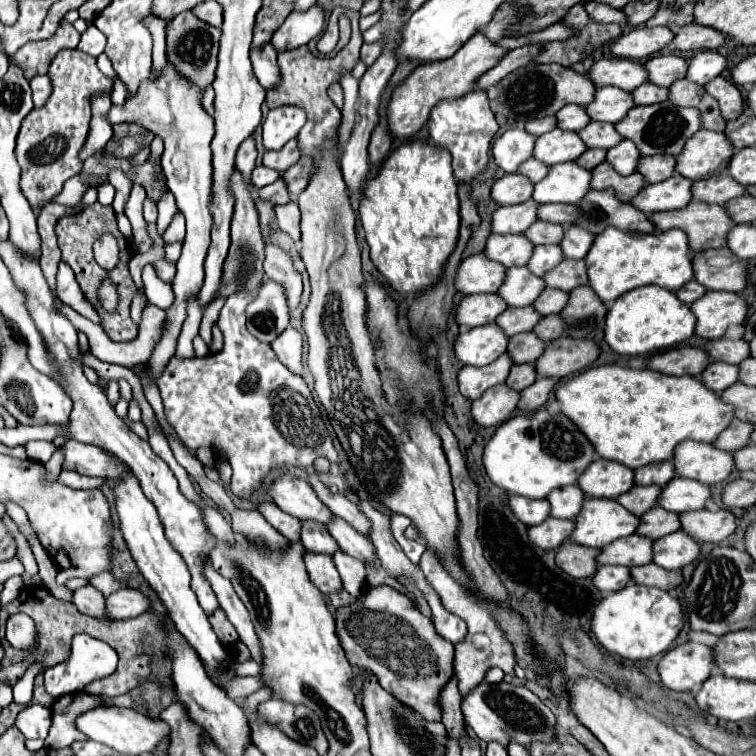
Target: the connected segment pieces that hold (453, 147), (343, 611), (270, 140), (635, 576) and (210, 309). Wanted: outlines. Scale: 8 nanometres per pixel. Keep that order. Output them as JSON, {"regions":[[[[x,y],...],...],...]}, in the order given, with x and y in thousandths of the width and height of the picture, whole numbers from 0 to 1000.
{"regions":[[[[631,118],[604,131],[586,131],[575,139],[575,144],[567,152],[567,179],[570,187],[581,194],[591,194],[599,205],[599,229],[602,237],[610,242],[623,242],[626,234],[636,226],[642,226],[647,216],[647,200],[649,187],[660,171],[655,152],[647,142],[644,123]]],[[[488,776],[483,787],[464,803],[451,803],[443,811],[446,843],[456,858],[459,874],[467,882],[480,882],[499,893],[507,911],[520,917],[533,933],[544,935],[560,954],[581,954],[581,909],[599,893],[599,851],[591,851],[546,795],[512,776]]],[[[366,142],[358,144],[348,163],[348,192],[351,197],[369,197],[382,184],[393,181],[406,155],[398,142]]],[[[866,745],[851,750],[835,750],[835,769],[843,774],[861,774],[877,782],[890,782],[901,771],[901,758],[877,755],[877,750],[866,750]]],[[[290,393],[284,396],[274,407],[269,411],[269,419],[266,423],[266,429],[263,433],[263,443],[278,459],[279,450],[280,450],[280,433],[286,429],[286,425],[290,421],[291,411],[299,398],[299,394]]]]}

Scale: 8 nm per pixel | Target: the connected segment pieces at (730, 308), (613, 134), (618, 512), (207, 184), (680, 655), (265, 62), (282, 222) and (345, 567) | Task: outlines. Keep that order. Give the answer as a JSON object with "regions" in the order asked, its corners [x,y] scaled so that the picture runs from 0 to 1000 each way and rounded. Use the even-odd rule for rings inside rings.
{"regions":[[[[935,385],[925,398],[914,401],[922,419],[919,443],[930,448],[951,448],[964,430],[980,430],[988,417],[988,401],[975,388]]],[[[779,163],[776,168],[771,168],[766,173],[766,181],[771,184],[771,189],[782,197],[782,194],[792,194],[792,197],[806,197],[813,194],[824,181],[813,173],[811,163]]],[[[776,657],[771,676],[761,684],[761,700],[753,716],[774,724],[800,724],[819,710],[837,708],[845,694],[845,684],[835,681],[813,660],[787,660]]],[[[226,83],[218,86],[216,97],[208,102],[197,102],[189,115],[171,131],[165,131],[163,139],[149,139],[144,147],[144,160],[152,163],[176,163],[184,168],[192,168],[210,179],[218,189],[218,202],[213,208],[216,229],[221,237],[221,247],[234,263],[237,279],[245,284],[247,292],[247,313],[242,319],[242,335],[234,345],[234,364],[229,369],[229,385],[231,385],[231,403],[221,411],[218,438],[213,451],[208,454],[197,491],[202,496],[202,504],[213,496],[216,485],[231,467],[231,454],[239,438],[242,425],[247,422],[245,411],[245,396],[253,388],[261,388],[269,377],[269,345],[276,329],[276,306],[279,306],[279,282],[276,282],[276,266],[279,266],[279,184],[284,179],[283,159],[271,149],[266,139],[266,120],[255,110],[247,110],[239,99],[231,97]]],[[[903,851],[885,858],[869,880],[874,906],[890,914],[922,914],[943,885],[940,856],[925,851]]],[[[353,57],[353,62],[332,65],[332,83],[335,83],[335,94],[343,104],[343,110],[351,118],[366,115],[372,97],[366,89],[366,67],[361,65],[358,57]]],[[[380,269],[380,271],[369,271],[364,274],[364,284],[366,284],[366,298],[382,308],[388,313],[388,319],[396,319],[398,306],[396,306],[396,292],[398,292],[398,279],[393,269]]],[[[446,729],[440,734],[440,742],[443,742],[443,750],[451,761],[451,769],[454,769],[454,776],[462,787],[467,790],[478,790],[480,782],[485,779],[485,766],[483,766],[483,747],[472,739],[464,739],[459,731],[454,729]]]]}

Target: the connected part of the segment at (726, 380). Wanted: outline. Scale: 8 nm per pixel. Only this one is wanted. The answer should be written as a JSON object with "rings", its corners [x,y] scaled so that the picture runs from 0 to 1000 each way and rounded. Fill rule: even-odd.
{"rings":[[[938,480],[935,488],[925,496],[925,501],[930,504],[930,509],[940,512],[940,517],[954,520],[962,512],[967,512],[970,507],[975,507],[975,496],[978,496],[978,485],[975,483]]]}

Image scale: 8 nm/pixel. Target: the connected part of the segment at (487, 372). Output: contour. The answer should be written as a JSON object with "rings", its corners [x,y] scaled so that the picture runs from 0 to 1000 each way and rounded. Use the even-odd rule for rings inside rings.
{"rings":[[[668,470],[657,472],[652,480],[639,483],[639,485],[612,485],[604,493],[607,504],[607,517],[618,528],[634,528],[639,517],[644,517],[652,509],[668,507],[673,491],[676,491],[679,478]]]}

